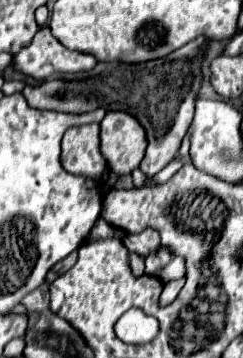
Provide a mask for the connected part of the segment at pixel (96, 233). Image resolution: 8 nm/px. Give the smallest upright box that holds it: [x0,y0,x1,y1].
[88,216,126,240]

